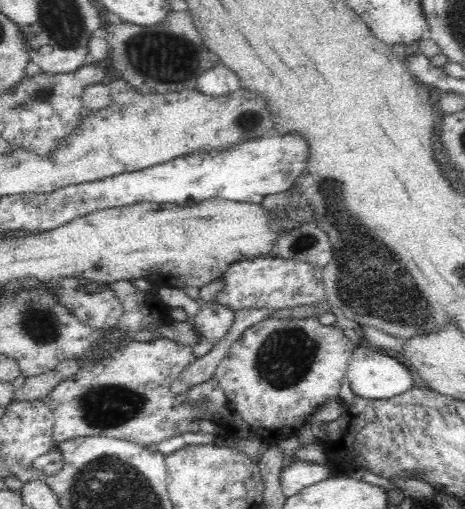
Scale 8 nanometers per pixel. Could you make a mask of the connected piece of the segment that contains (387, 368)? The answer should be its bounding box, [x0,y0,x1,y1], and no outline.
[346,346,413,399]

